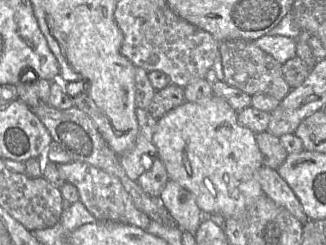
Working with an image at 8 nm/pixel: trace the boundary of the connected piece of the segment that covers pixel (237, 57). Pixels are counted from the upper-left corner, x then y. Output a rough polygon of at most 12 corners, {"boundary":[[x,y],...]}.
{"boundary":[[253,41],[219,44],[224,82],[282,101],[282,64]]}

